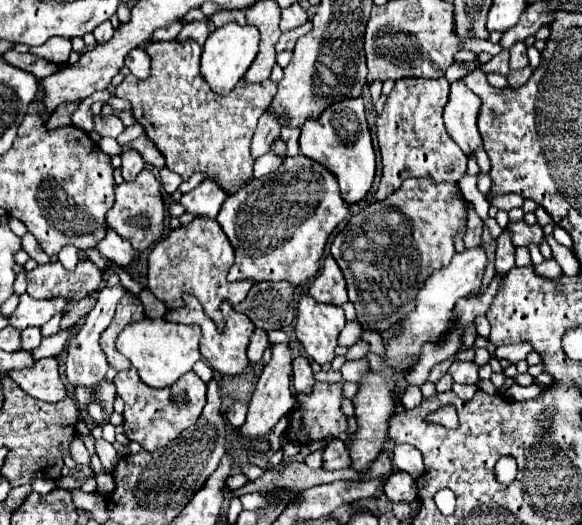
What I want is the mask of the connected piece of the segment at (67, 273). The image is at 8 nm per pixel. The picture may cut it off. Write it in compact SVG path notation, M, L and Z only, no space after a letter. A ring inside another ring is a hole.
M60 262L36 266L28 272L28 294L32 298L56 298L64 296L74 306L84 296L98 290L102 282L102 272L90 262L78 262L76 270L66 270Z

